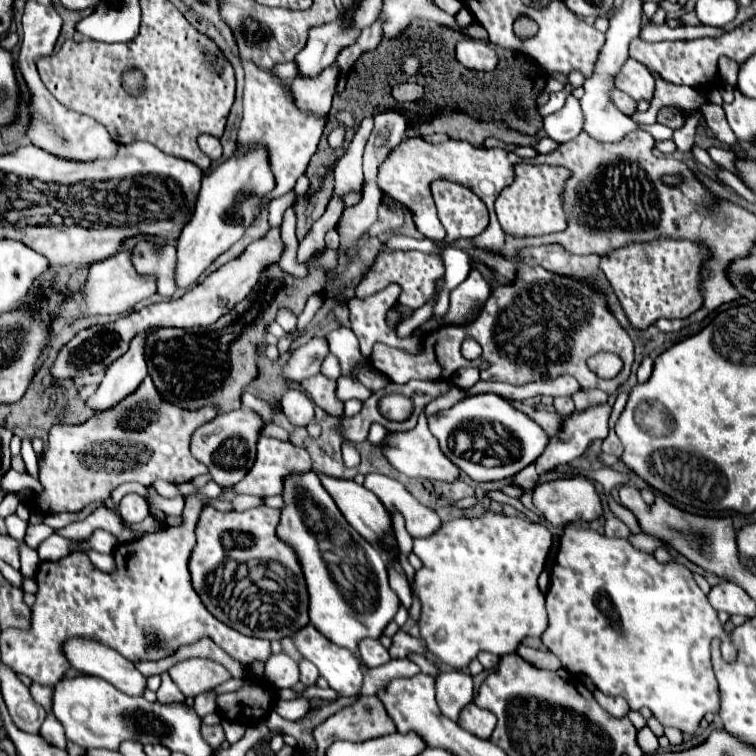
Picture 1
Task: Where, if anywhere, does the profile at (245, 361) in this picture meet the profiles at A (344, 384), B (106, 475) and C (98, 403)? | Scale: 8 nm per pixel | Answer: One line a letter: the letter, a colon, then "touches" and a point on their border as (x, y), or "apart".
A: apart
B: touches (175, 404)
C: touches (144, 352)

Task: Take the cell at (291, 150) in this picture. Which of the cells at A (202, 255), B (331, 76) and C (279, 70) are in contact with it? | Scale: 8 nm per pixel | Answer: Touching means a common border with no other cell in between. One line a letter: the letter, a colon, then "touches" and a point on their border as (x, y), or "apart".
A: touches (268, 162)
B: touches (298, 107)
C: touches (278, 77)

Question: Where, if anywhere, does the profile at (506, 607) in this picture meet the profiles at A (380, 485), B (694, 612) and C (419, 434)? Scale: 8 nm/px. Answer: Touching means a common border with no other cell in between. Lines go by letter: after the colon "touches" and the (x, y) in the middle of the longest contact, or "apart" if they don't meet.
A: touches (429, 535)
B: touches (547, 616)
C: apart

